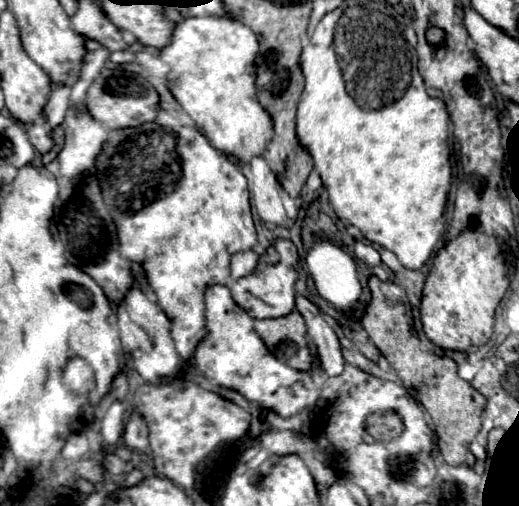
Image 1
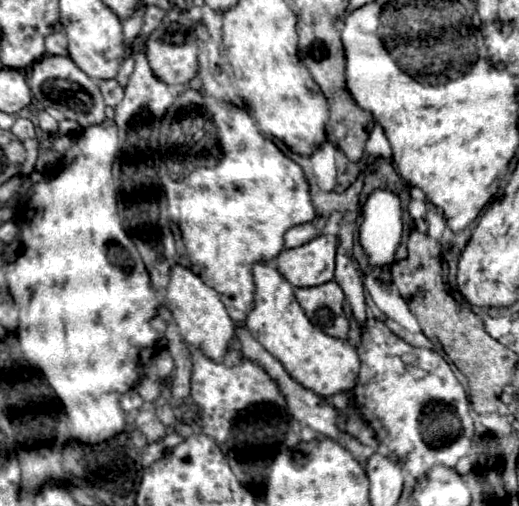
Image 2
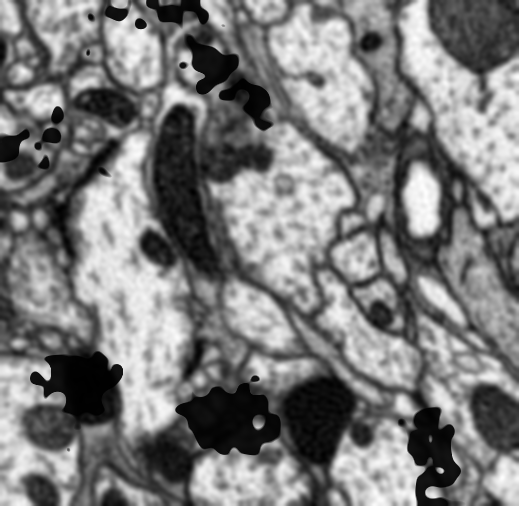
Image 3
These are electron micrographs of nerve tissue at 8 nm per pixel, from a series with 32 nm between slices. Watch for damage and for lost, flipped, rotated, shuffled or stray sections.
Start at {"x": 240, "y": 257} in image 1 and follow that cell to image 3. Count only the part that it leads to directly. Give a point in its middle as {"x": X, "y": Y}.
{"x": 351, "y": 222}

